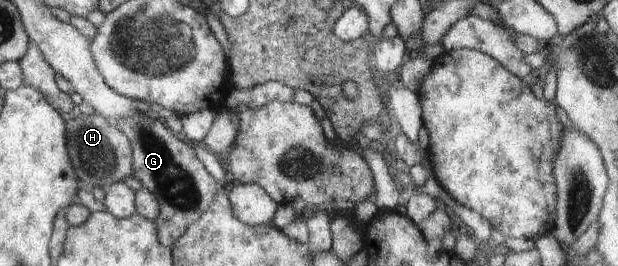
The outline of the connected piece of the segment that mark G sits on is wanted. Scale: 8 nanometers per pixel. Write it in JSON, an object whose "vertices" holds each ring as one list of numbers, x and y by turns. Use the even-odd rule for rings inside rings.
{"vertices":[[139,112,133,117,121,118,112,123,129,140,133,177,141,181,142,186,151,192,159,204,160,212,155,220,159,243,171,248,209,207,221,185,207,173,197,159,196,150,172,133,160,117]]}

